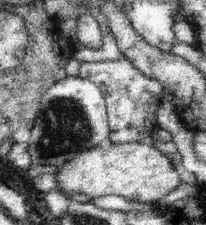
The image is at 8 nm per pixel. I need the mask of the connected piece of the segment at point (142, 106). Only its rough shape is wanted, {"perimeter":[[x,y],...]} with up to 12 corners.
{"perimeter":[[128,58],[81,62],[112,143],[150,143],[162,84]]}

